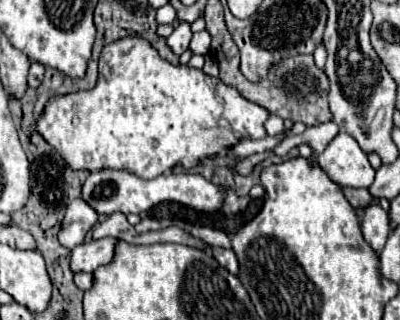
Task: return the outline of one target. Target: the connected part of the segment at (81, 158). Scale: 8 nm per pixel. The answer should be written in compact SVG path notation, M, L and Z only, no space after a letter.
M120 38L102 48L96 86L92 90L56 94L50 98L42 118L36 122L36 130L62 154L72 170L130 170L130 174L138 174L138 178L156 178L174 166L192 170L200 166L202 160L226 152L240 140L264 138L266 118L266 108L242 98L234 86L226 86L220 78L184 64L174 66L166 62L146 38Z

